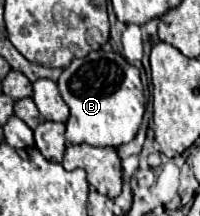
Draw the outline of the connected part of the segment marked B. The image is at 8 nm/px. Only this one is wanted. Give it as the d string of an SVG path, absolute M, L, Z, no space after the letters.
M101 49L91 51L83 59L73 59L71 65L63 69L57 85L63 101L71 109L65 133L69 143L119 147L137 135L147 98L139 79L139 69L127 63L119 53Z

